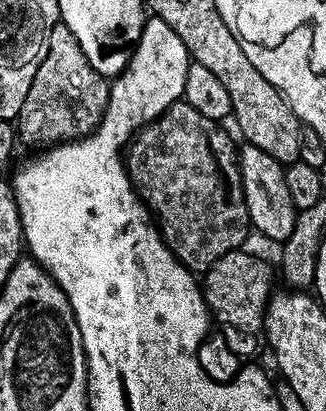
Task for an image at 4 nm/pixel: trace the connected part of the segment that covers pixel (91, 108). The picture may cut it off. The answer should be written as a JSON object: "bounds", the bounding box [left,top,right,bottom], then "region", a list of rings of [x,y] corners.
{"bounds":[16,24,111,146],"region":[[[54,24],[46,43],[44,62],[40,62],[36,78],[32,78],[28,98],[24,98],[24,106],[16,117],[17,135],[21,139],[23,136],[30,144],[41,146],[53,146],[89,136],[106,112],[110,101],[110,86],[111,81],[101,76],[92,62],[84,58],[84,50],[80,50],[76,34],[72,34],[66,24]]]}

